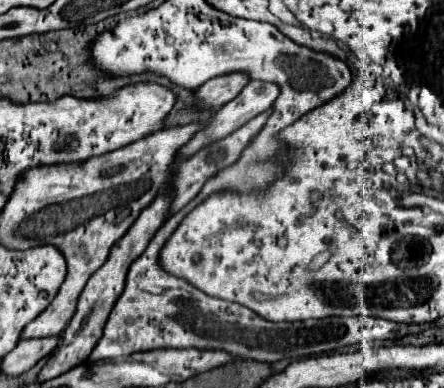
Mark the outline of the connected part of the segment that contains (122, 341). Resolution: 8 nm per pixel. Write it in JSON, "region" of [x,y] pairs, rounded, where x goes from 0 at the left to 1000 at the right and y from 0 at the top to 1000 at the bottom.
{"region":[[[394,546],[381,567],[367,572],[367,582],[340,613],[331,644],[295,680],[282,747],[259,778],[236,830],[232,866],[223,871],[196,933],[295,918],[304,907],[349,897],[498,902],[547,928],[624,933],[637,923],[709,918],[786,887],[809,887],[809,814],[745,814],[700,830],[606,830],[552,789],[480,768],[421,722],[372,706],[358,686],[358,649],[385,598],[403,582],[399,557],[403,552]]]}

